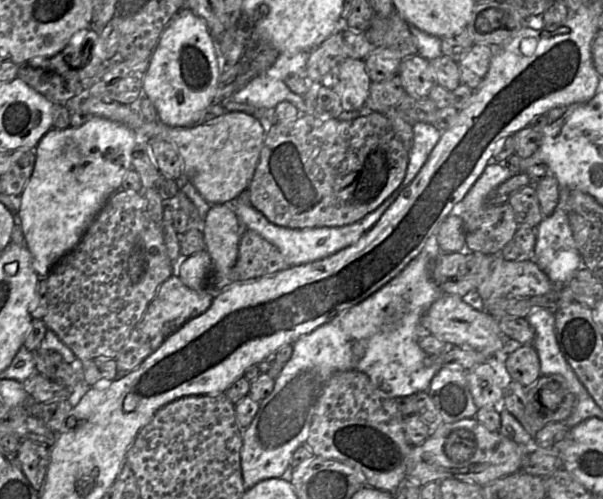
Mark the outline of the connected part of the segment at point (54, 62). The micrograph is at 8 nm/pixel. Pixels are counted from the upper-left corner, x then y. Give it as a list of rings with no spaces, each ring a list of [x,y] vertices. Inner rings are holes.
[[[91,27],[78,31],[70,39],[68,45],[55,56],[50,58],[35,58],[19,65],[17,76],[53,104],[64,106],[68,99],[78,96],[82,91],[91,87],[101,65],[108,61],[106,60],[99,31]],[[88,45],[90,45],[90,58],[88,62],[81,68],[72,68],[69,65],[69,56],[76,51],[83,50]]]

